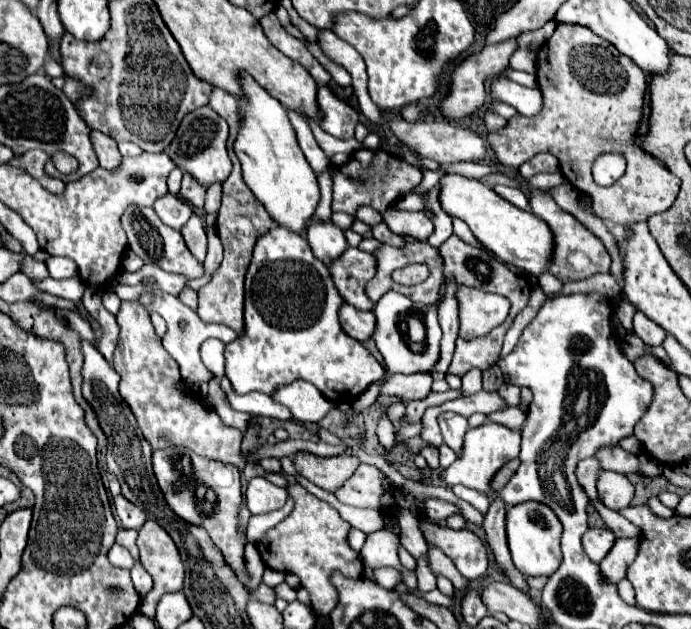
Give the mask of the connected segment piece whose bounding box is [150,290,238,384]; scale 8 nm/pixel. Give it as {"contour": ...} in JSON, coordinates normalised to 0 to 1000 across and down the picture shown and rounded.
{"contour":[[[226,461],[226,477],[217,486],[217,493],[232,496],[232,502],[240,509],[243,525],[240,525],[240,531],[234,537],[234,547],[243,556],[243,563],[258,576],[263,601],[269,607],[278,607],[278,610],[287,610],[289,606],[302,606],[308,599],[308,595],[289,572],[289,547],[298,537],[315,537],[321,544],[336,544],[336,541],[344,537],[344,528],[330,521],[330,518],[324,518],[324,515],[298,515],[298,512],[292,512],[281,493],[275,493],[269,483],[263,483],[255,471],[249,471],[243,464],[234,464],[234,461]]]}

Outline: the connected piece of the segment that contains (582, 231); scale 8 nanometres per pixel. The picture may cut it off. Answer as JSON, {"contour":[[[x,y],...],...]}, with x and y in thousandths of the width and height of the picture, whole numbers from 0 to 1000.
{"contour":[[[781,273],[773,277],[767,286],[770,296],[770,308],[767,308],[767,334],[784,347],[802,369],[802,410],[799,410],[799,423],[796,423],[796,436],[813,442],[816,448],[822,445],[842,445],[851,442],[857,436],[865,432],[880,432],[883,429],[883,404],[877,401],[874,388],[868,385],[868,378],[863,378],[842,353],[836,353],[828,340],[816,337],[793,308],[784,308],[784,302],[796,302],[802,296],[810,296],[819,289],[812,273]]]}

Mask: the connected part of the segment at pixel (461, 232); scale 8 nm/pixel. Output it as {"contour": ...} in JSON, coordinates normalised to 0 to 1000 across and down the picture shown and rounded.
{"contour":[[[663,347],[654,348],[656,370],[658,370],[664,378],[671,382],[676,388],[689,391],[690,394],[699,394],[690,383],[687,375],[683,372],[682,366],[677,362],[673,353]]]}

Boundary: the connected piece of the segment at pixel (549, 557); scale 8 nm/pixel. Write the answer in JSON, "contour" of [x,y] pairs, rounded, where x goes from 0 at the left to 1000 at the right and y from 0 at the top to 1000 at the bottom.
{"contour":[[[764,795],[758,801],[747,801],[732,811],[735,871],[744,900],[761,916],[796,916],[808,906],[813,893],[810,849],[813,849],[813,833],[808,820],[799,814],[799,808],[790,808],[790,801]]]}

